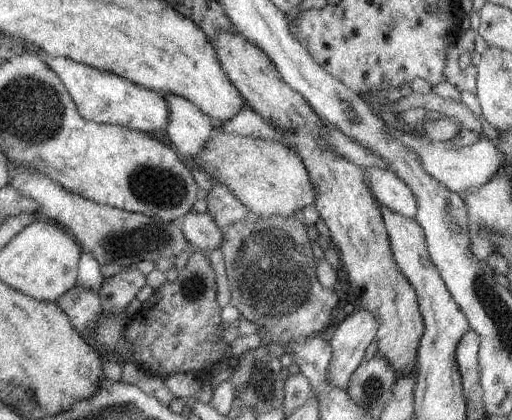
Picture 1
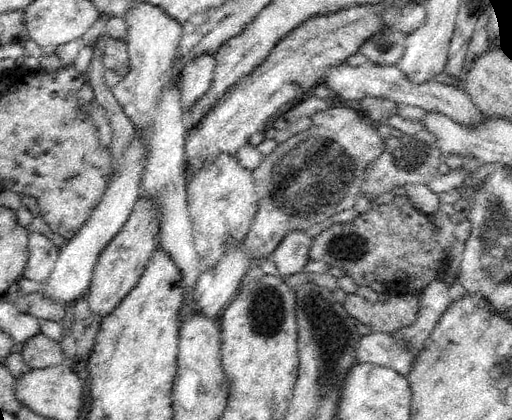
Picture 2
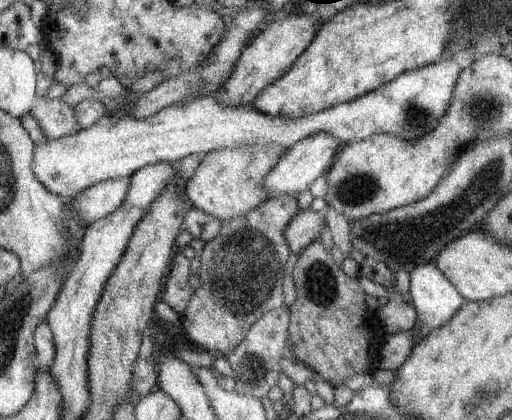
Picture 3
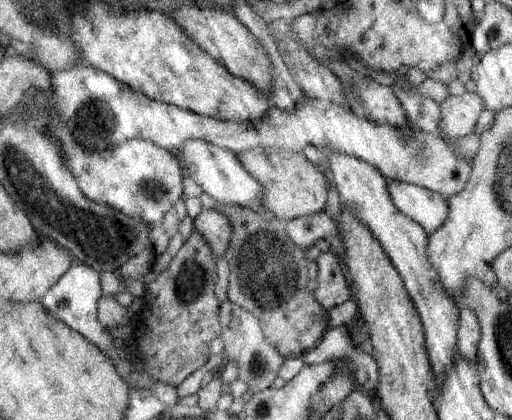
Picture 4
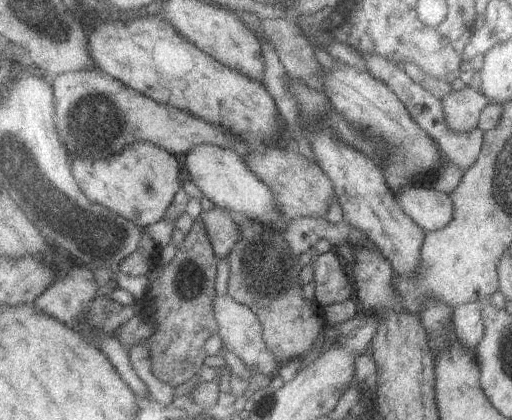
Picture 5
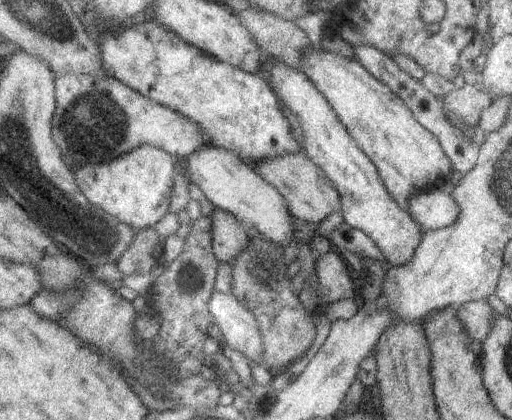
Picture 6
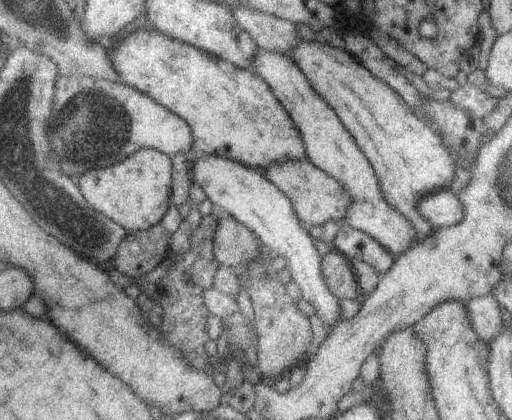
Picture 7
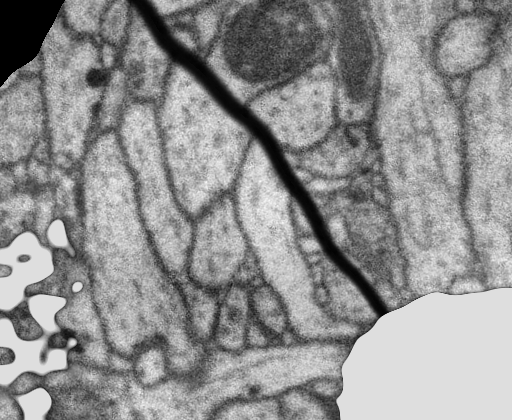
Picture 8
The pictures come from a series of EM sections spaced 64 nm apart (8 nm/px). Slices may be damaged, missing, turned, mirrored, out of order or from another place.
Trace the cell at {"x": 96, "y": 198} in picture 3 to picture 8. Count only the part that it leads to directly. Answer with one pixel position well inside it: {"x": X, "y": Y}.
{"x": 151, "y": 366}

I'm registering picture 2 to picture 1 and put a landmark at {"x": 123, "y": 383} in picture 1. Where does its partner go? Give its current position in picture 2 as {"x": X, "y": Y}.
{"x": 462, "y": 282}

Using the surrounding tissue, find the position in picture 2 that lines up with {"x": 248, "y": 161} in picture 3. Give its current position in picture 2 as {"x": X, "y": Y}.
{"x": 207, "y": 219}

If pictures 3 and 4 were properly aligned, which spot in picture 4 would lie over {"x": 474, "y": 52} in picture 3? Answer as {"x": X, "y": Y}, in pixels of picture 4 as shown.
{"x": 37, "y": 52}

